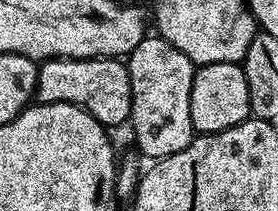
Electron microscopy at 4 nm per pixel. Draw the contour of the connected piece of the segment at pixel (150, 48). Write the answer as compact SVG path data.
M146 36L140 41L138 48L134 48L134 52L128 55L126 65L130 72L132 93L130 127L132 126L132 134L136 137L135 149L145 159L148 157L148 160L159 160L166 156L174 156L174 152L182 152L182 148L189 146L194 137L190 120L190 92L198 69L196 63L190 61L182 52L178 52L178 48L174 48L174 44L170 44L165 38Z

